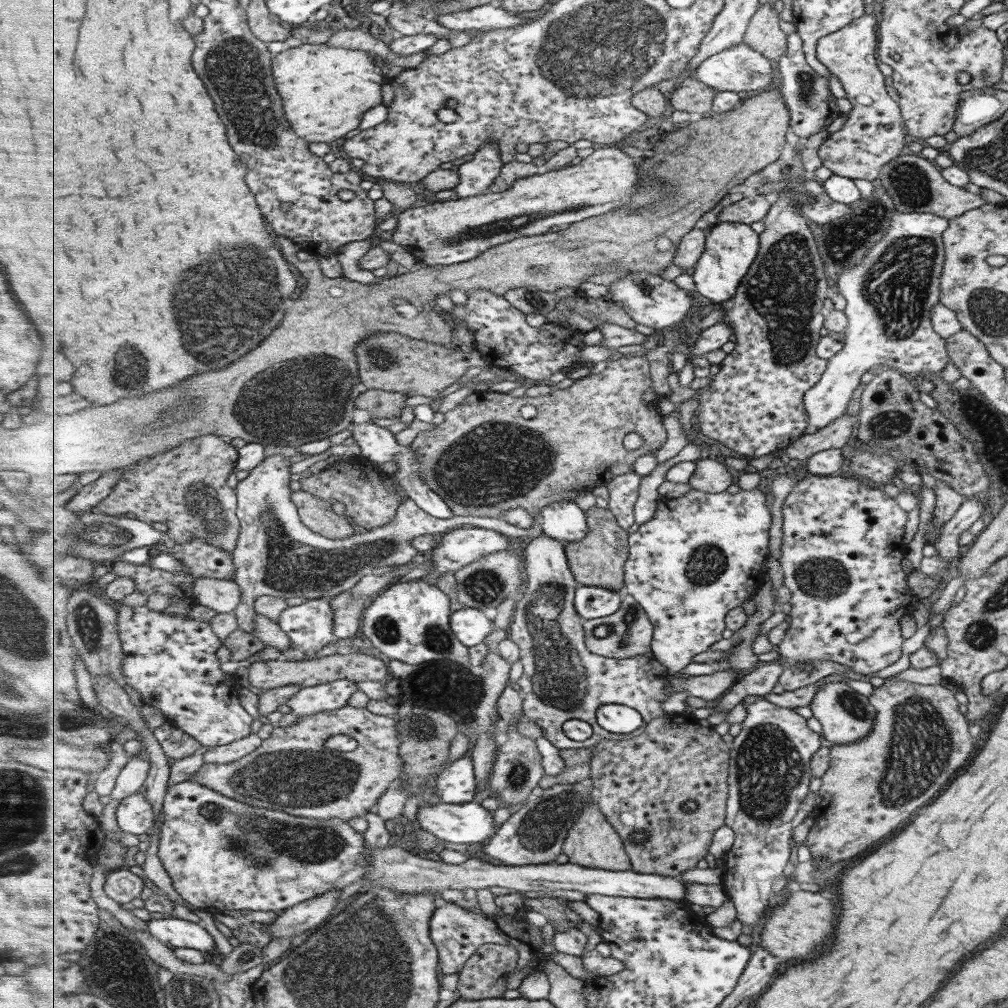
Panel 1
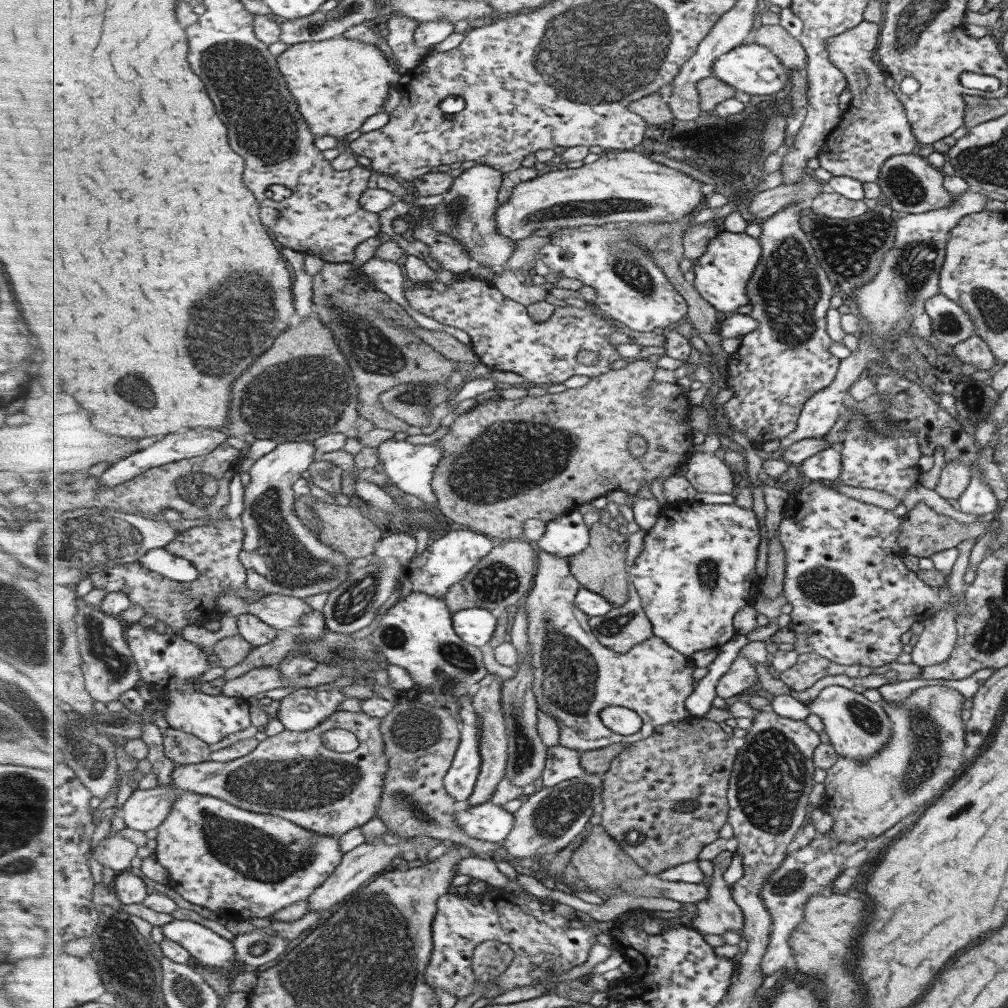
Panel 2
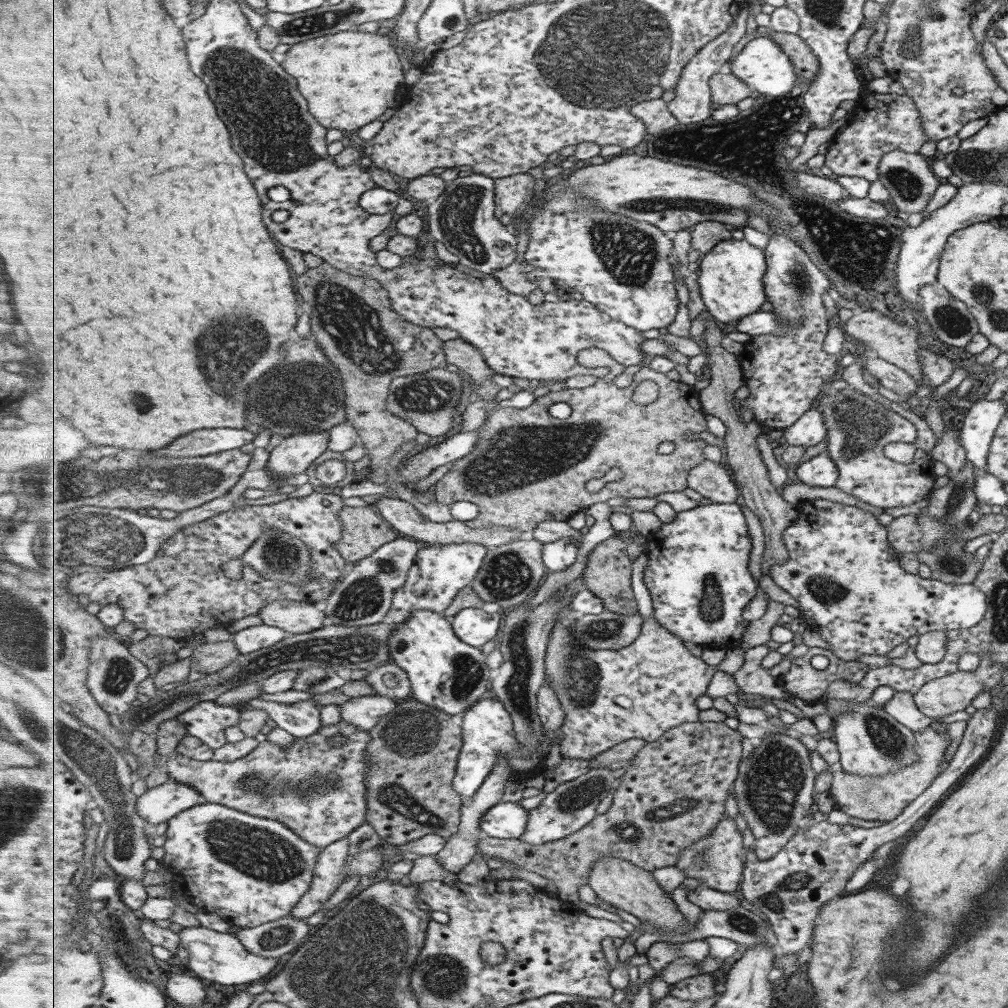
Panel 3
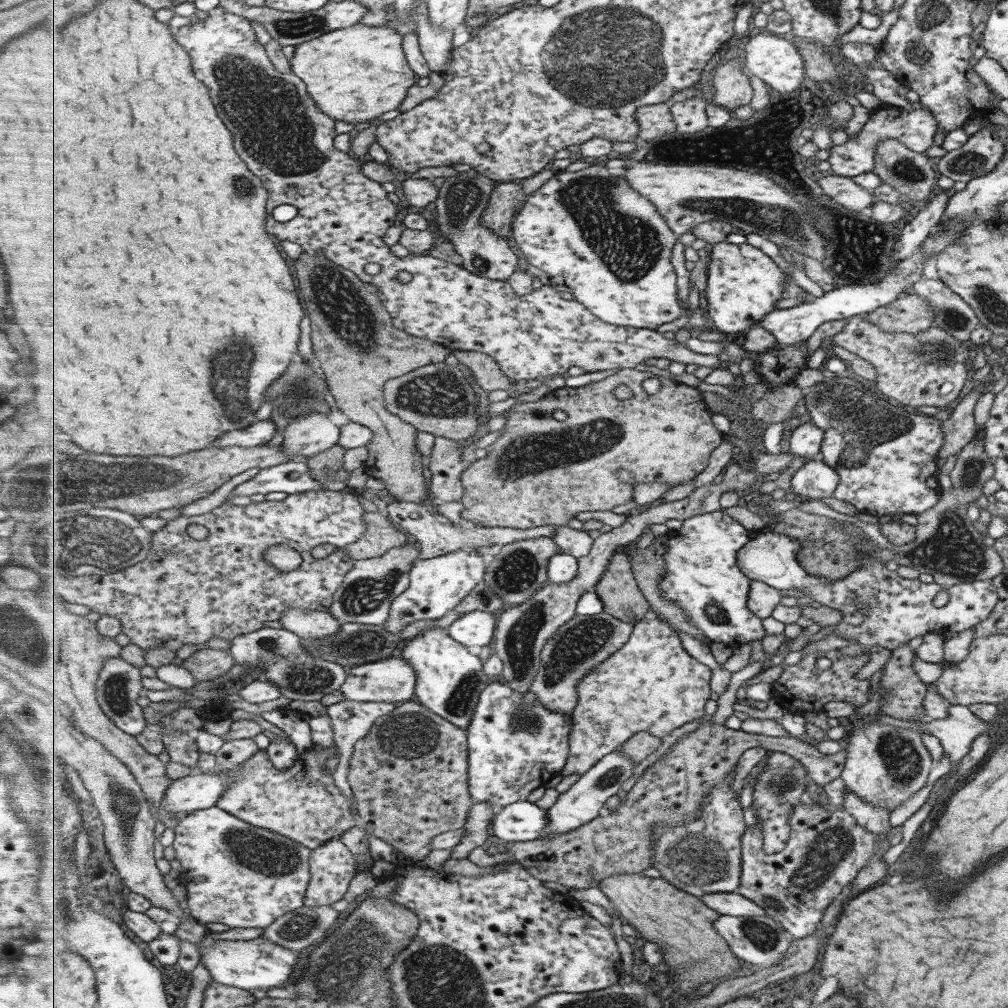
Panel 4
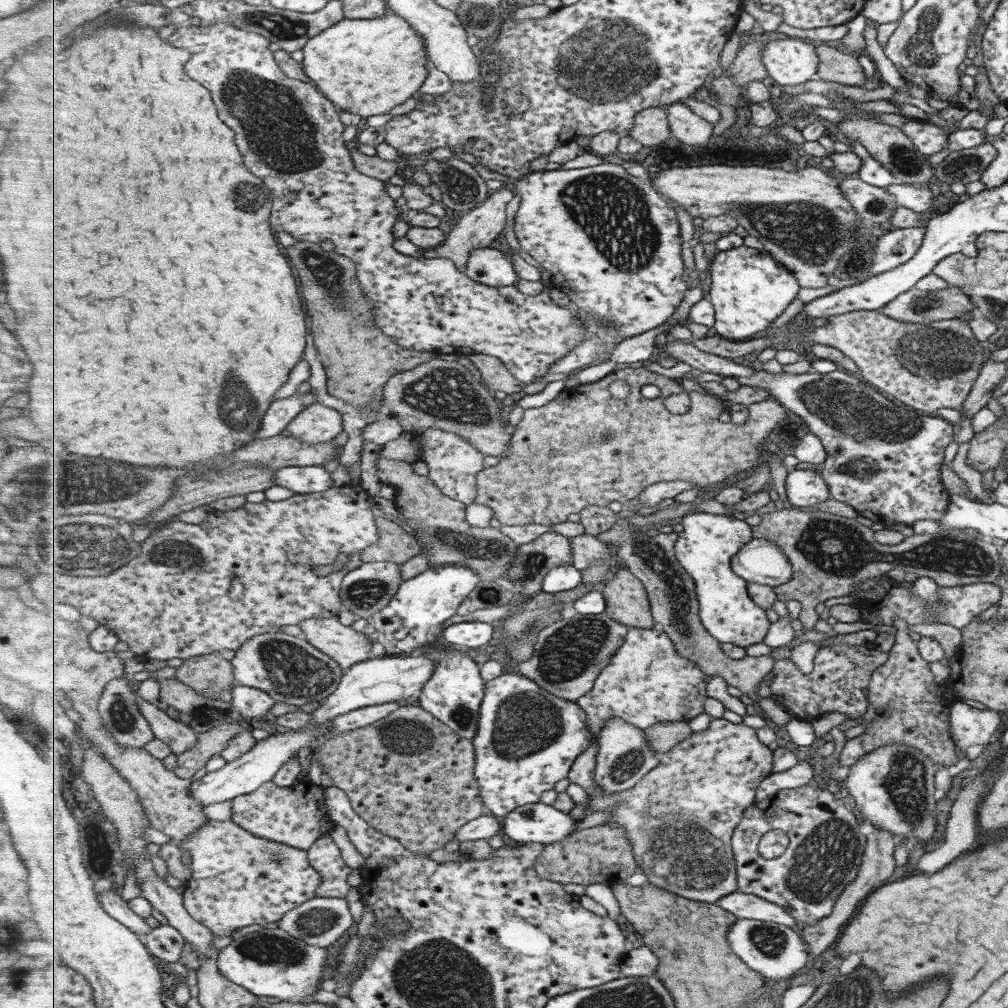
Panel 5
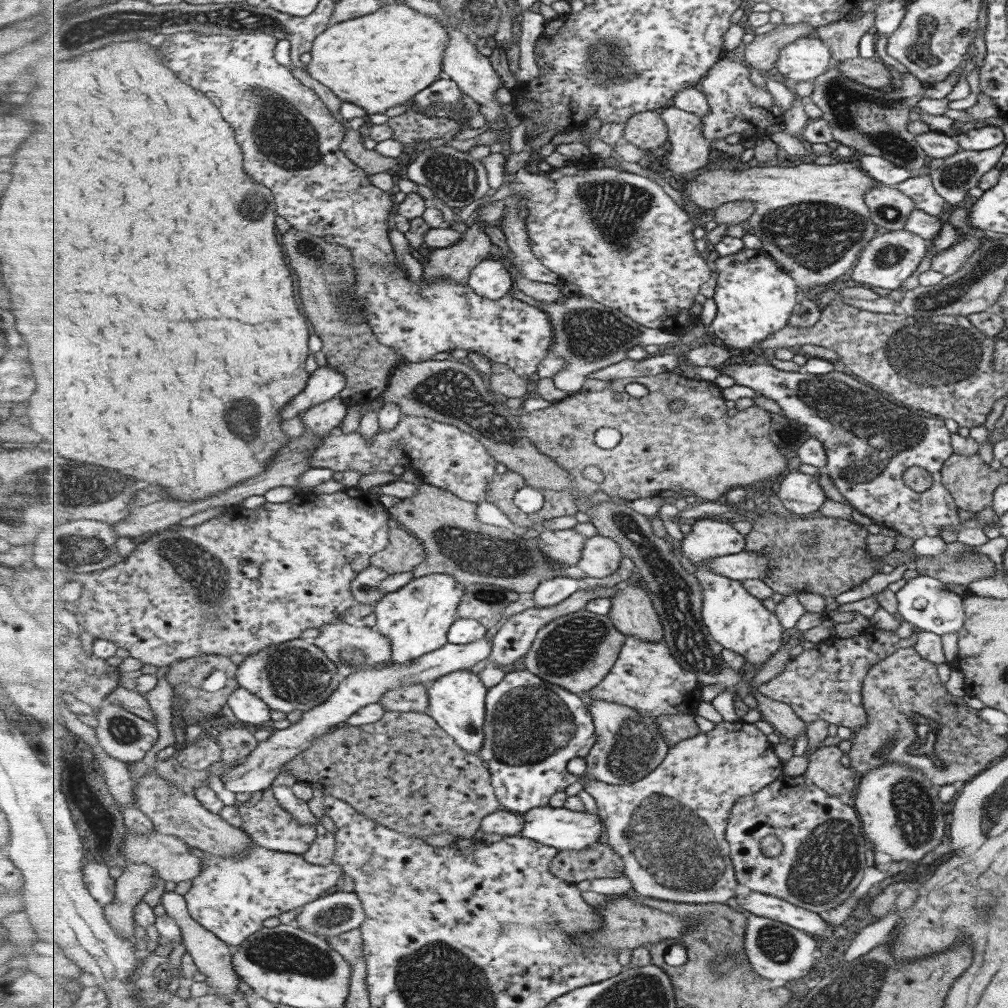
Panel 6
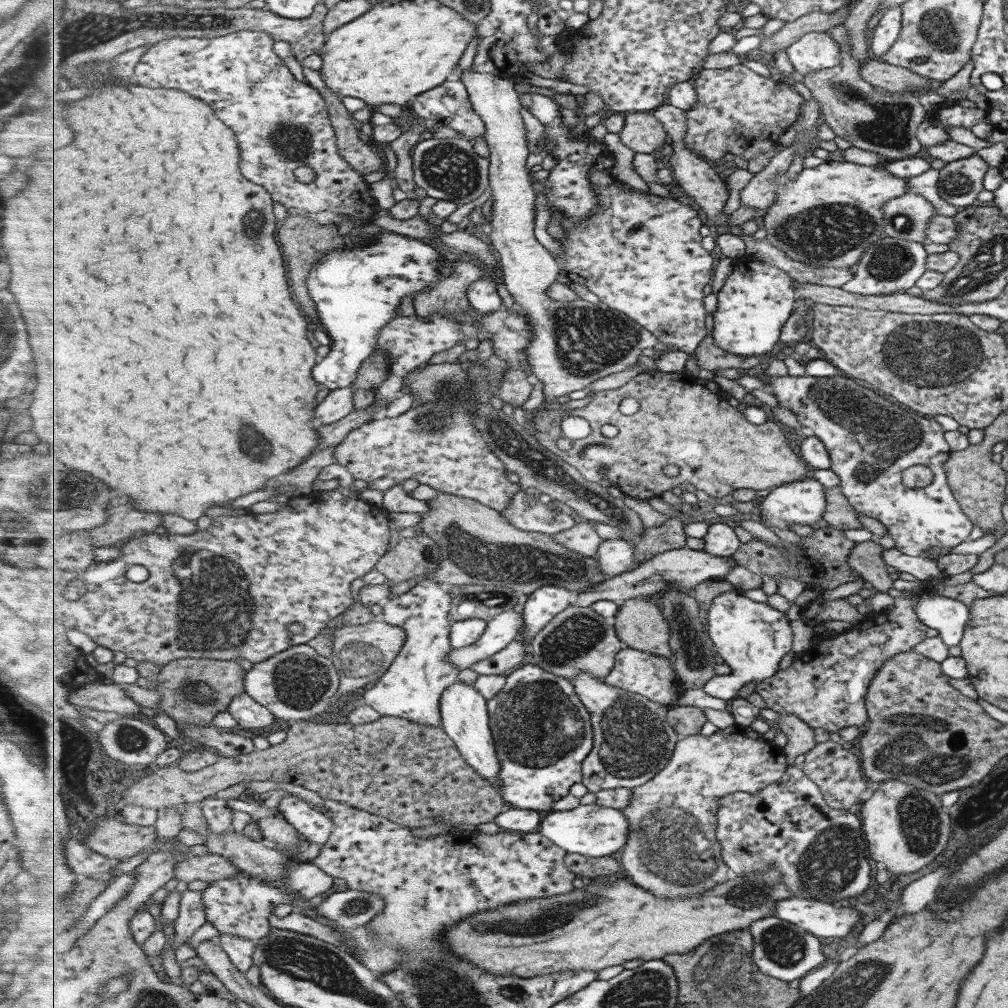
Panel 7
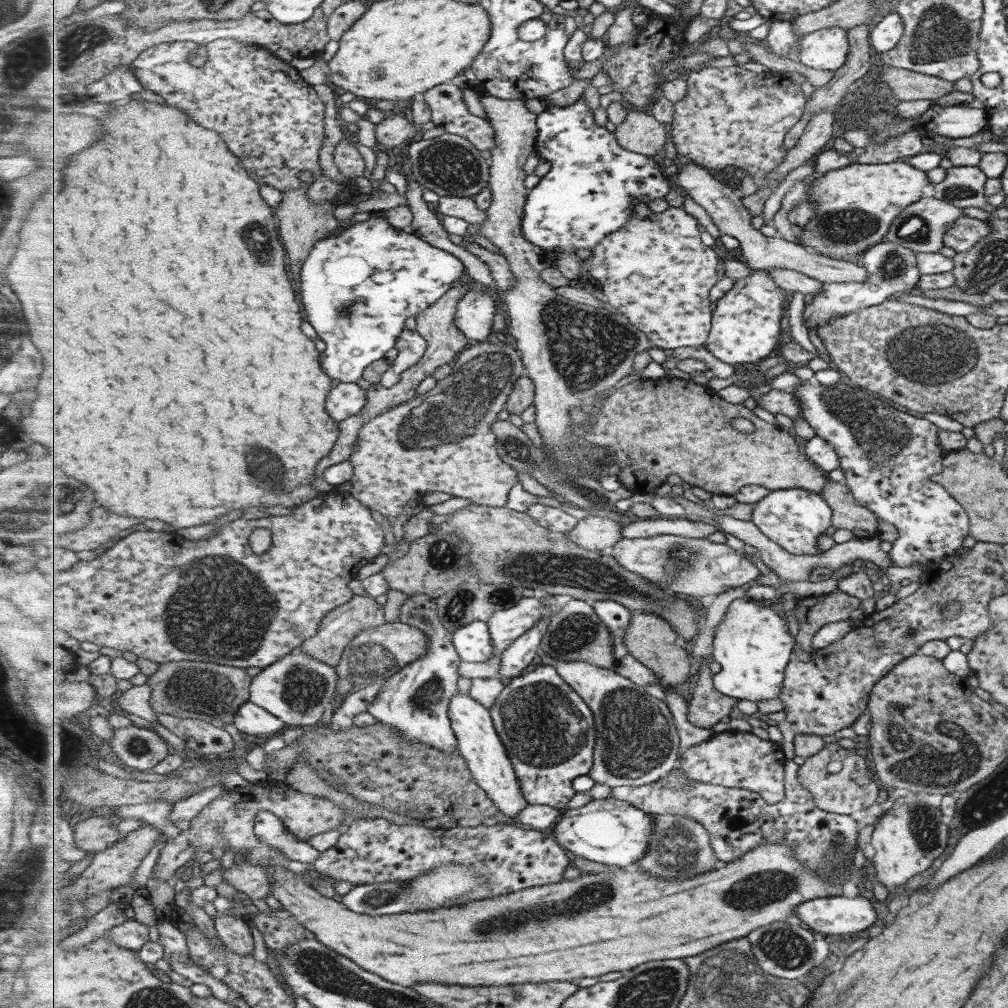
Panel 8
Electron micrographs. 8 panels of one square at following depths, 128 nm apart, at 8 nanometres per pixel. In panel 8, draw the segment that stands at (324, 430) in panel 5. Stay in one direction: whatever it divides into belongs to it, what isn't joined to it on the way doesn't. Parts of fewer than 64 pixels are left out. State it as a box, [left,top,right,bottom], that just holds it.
[326,382,369,422]

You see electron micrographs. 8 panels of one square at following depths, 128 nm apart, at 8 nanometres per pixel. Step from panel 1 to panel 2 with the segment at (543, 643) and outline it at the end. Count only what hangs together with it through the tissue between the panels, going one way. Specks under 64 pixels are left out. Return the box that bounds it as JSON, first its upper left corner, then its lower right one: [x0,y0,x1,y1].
[524,551,697,752]

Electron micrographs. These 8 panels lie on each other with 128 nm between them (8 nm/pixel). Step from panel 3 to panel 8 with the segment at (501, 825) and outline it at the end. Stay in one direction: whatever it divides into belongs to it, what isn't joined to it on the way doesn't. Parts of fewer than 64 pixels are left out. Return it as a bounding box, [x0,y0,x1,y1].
[554,796,654,869]

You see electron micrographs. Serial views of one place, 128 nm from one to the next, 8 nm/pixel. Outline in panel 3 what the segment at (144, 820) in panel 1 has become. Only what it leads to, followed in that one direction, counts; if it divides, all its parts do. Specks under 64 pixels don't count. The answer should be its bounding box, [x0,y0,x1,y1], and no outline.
[137,781,205,825]

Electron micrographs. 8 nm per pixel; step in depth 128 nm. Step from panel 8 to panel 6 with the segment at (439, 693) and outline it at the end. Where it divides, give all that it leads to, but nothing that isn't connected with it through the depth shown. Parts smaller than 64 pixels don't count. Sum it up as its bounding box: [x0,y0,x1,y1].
[373,573,467,713]

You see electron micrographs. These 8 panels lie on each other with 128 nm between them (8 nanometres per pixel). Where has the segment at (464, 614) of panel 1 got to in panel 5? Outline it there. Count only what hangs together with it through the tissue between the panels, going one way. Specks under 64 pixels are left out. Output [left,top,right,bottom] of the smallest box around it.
[443,621,493,648]

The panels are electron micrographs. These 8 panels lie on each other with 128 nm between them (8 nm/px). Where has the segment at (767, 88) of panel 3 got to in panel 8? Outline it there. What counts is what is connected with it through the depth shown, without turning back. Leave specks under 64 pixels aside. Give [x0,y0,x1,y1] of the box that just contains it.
[797,28,849,71]

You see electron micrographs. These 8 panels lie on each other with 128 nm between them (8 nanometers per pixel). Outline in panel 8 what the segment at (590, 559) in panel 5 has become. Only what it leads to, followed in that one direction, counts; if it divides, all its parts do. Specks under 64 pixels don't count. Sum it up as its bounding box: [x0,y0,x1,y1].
[610,534,759,599]

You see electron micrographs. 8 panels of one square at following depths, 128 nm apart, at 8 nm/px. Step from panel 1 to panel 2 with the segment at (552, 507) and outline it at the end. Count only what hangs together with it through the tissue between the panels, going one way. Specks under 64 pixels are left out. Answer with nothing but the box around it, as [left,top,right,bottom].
[536,510,590,561]

